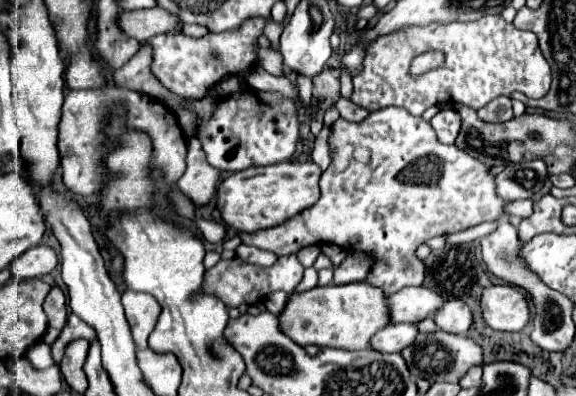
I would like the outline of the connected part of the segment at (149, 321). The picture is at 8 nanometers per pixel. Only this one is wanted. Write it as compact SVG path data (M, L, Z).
M127 290L121 296L121 304L125 308L125 316L127 316L127 322L131 326L131 334L133 334L137 348L145 348L147 338L157 324L157 316L161 314L157 300L149 294Z

